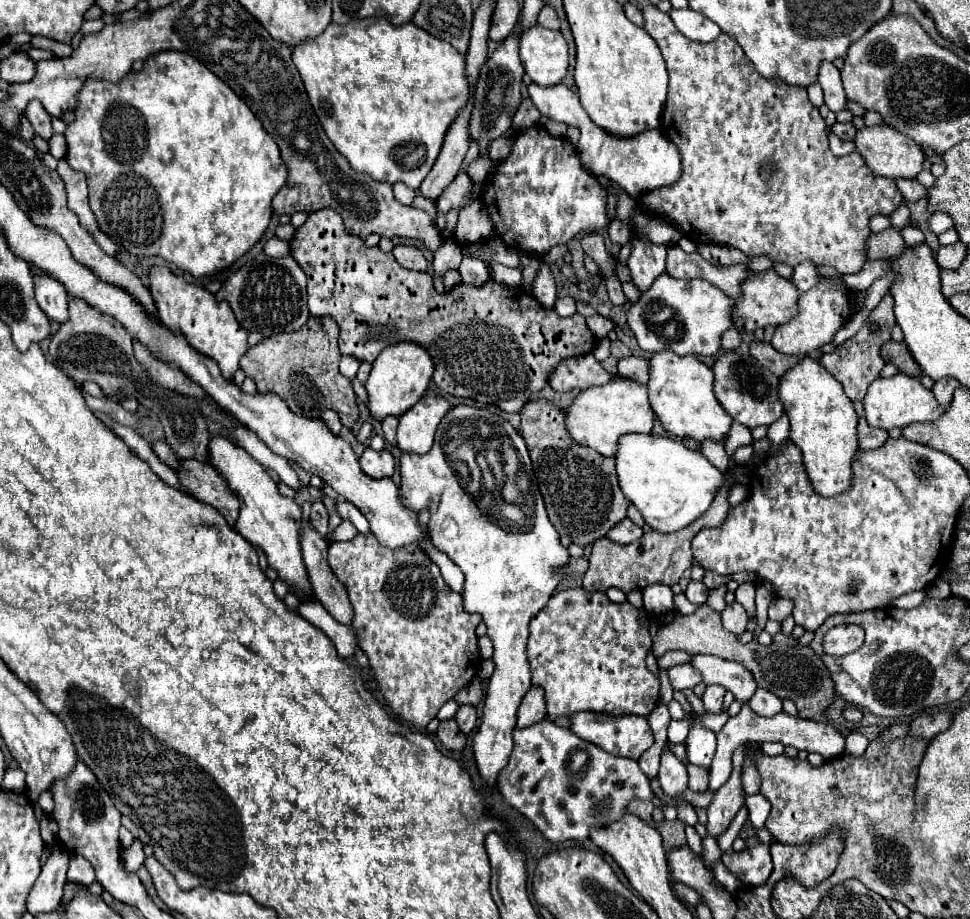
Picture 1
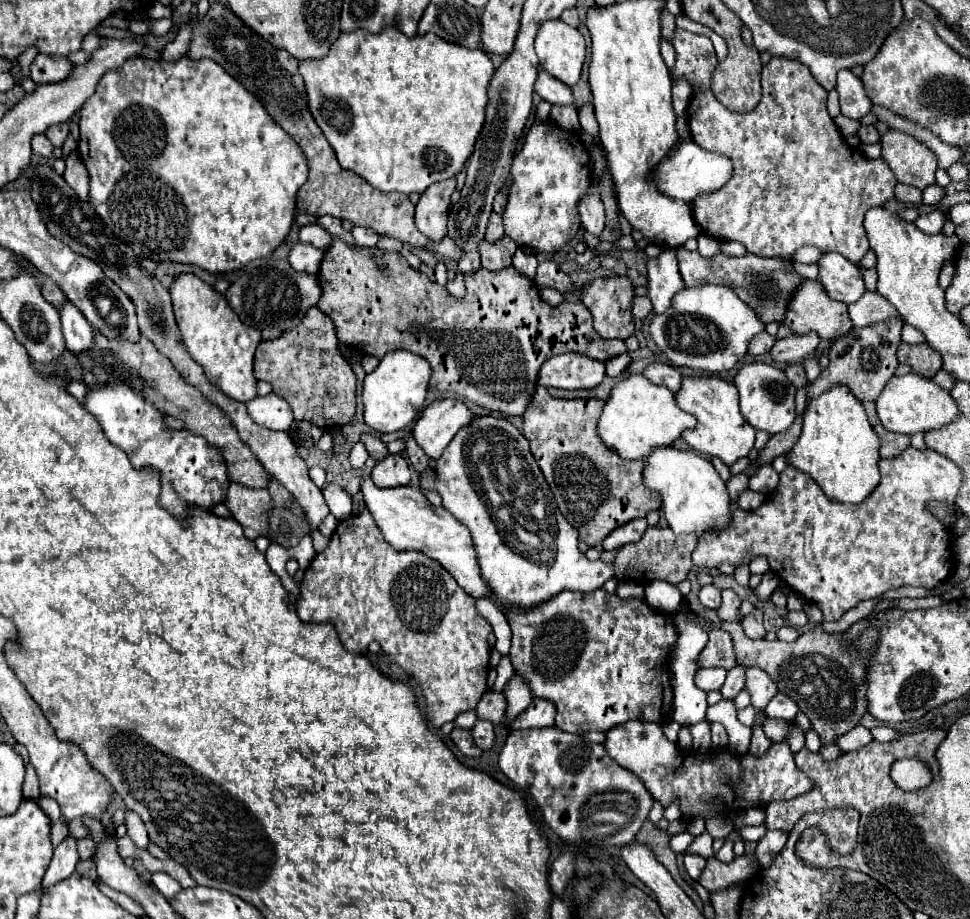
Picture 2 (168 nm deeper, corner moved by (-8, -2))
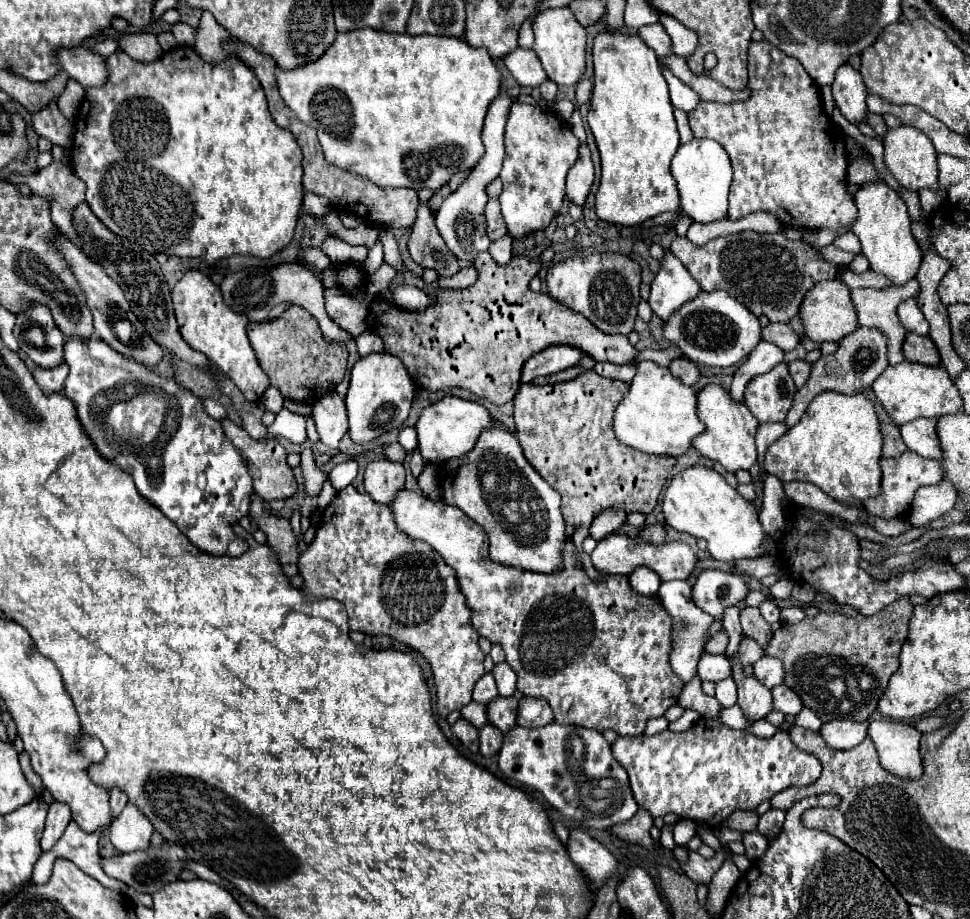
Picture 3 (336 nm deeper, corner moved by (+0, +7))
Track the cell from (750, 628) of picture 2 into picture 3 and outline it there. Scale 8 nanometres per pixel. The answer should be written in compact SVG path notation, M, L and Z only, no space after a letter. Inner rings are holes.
M744 608L740 614L740 622L742 622L742 630L748 638L756 640L760 646L764 646L770 638L772 638L772 630L766 624L766 620L762 618L758 608Z

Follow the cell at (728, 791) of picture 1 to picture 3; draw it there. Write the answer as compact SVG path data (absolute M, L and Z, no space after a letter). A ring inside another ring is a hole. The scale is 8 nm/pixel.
M764 656L754 664L754 674L756 674L756 680L760 680L760 684L764 684L766 688L774 688L784 680L782 662L770 656Z

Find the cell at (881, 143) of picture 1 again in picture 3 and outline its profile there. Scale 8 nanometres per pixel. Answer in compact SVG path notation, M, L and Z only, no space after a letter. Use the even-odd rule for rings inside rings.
M898 126L884 136L884 166L906 190L938 190L938 166L932 140L914 126Z

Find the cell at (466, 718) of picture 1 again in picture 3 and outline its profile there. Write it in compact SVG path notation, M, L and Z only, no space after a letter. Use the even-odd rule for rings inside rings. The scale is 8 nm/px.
M486 724L480 728L480 752L484 756L494 756L500 750L502 744L502 732L494 728L492 724Z

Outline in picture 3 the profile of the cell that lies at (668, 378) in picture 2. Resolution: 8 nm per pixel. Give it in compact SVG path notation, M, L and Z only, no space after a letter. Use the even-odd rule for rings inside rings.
M676 358L676 360L672 360L670 366L668 366L668 370L670 370L676 378L680 378L682 384L688 384L688 386L694 386L696 380L698 380L698 376L700 376L696 364L690 362L688 358Z

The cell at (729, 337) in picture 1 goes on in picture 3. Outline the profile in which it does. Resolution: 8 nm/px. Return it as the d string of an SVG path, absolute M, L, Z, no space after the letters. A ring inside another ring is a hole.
M770 322L768 326L762 328L762 340L774 342L782 350L792 350L800 342L798 334L794 334L788 324L776 324L776 322Z

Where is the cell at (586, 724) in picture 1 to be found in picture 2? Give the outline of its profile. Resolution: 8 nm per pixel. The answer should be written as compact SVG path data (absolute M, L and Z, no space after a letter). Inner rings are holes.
M628 721L624 725L618 725L616 729L610 729L606 733L606 749L610 753L612 759L616 759L616 763L620 763L624 769L636 773L640 777L640 781L644 781L648 793L652 793L652 797L656 801L662 803L662 807L668 807L672 801L680 803L680 813L684 819L694 817L694 815L704 815L708 811L708 803L714 799L718 799L724 805L726 813L734 811L740 813L744 809L748 809L746 805L752 807L766 807L774 801L788 801L794 799L798 795L804 795L808 791L814 789L814 783L810 777L806 777L794 763L794 753L788 749L788 743L772 743L770 749L756 757L752 753L744 753L744 755L730 755L726 751L714 751L710 749L704 755L698 755L694 751L682 751L676 743L668 741L662 735L662 727L660 725L652 725L646 721Z

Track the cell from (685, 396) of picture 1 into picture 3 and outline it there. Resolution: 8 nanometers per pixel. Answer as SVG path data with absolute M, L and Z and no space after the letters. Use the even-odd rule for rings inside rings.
M718 384L704 386L698 394L698 416L704 422L706 430L696 436L694 448L714 462L720 462L728 472L736 472L740 468L750 470L756 464L756 446L754 446L754 432L758 428L758 420L750 414L750 410L742 402L734 402L728 396L728 390Z

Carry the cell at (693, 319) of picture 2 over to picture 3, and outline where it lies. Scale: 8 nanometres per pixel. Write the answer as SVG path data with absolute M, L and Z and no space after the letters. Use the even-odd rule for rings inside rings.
M700 292L694 300L688 300L684 308L676 310L662 328L662 336L678 346L682 356L702 366L732 366L744 360L752 348L760 342L760 322L758 318L744 308L736 298L728 296L728 292Z

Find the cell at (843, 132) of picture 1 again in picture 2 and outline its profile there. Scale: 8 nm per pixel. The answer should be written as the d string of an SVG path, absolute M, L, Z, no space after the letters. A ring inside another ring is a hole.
M862 125L860 131L858 131L858 137L860 137L862 143L878 143L880 141L880 133L874 125L868 125L868 127Z

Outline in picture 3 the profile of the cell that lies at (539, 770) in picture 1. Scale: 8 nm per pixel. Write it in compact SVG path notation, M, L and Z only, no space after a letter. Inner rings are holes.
M550 722L542 728L514 726L504 734L498 752L498 768L504 776L538 790L546 802L574 826L610 830L626 822L638 810L626 770L614 760L610 744L598 730L562 726Z

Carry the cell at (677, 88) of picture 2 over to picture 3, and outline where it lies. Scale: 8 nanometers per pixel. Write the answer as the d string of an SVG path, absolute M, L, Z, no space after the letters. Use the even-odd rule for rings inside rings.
M650 24L644 26L644 30L640 30L642 40L646 40L646 44L658 54L658 56L672 56L672 42L668 32L660 26L660 24Z

